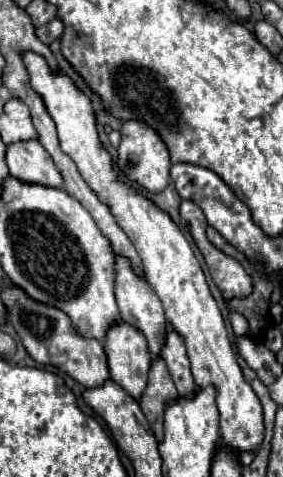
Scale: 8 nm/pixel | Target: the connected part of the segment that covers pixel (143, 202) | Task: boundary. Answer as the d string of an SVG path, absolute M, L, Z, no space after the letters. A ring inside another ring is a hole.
M34 52L24 54L24 64L30 74L32 88L42 96L48 114L56 122L58 138L62 150L76 162L80 174L86 178L88 186L106 202L116 216L120 228L130 238L144 266L146 280L154 294L160 298L166 320L178 332L186 344L186 352L192 364L192 374L198 388L216 388L216 406L220 412L220 436L222 444L234 452L258 452L264 442L264 412L252 386L244 380L238 366L232 342L224 326L224 318L216 300L210 294L206 276L180 228L170 220L170 216L158 210L148 198L140 196L136 190L118 182L112 168L110 154L102 148L96 132L96 118L90 100L72 84L64 74L52 74L46 60Z

